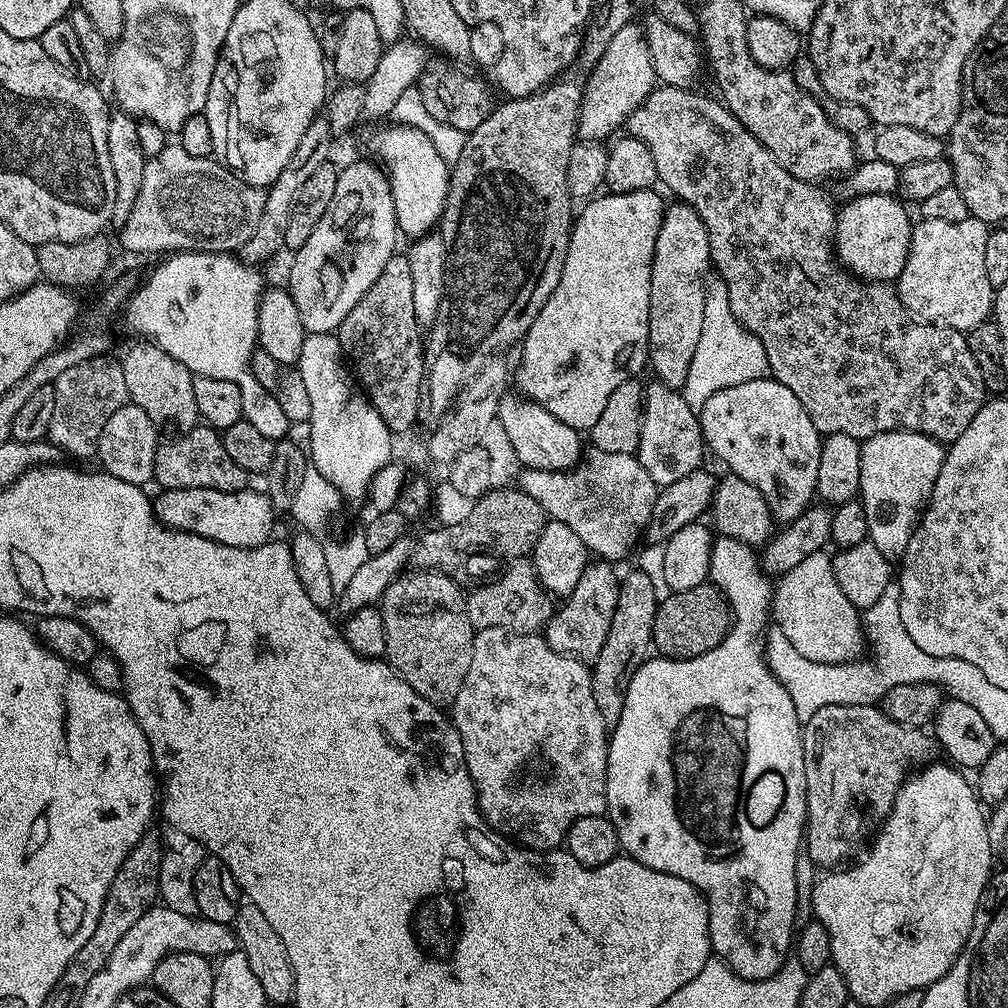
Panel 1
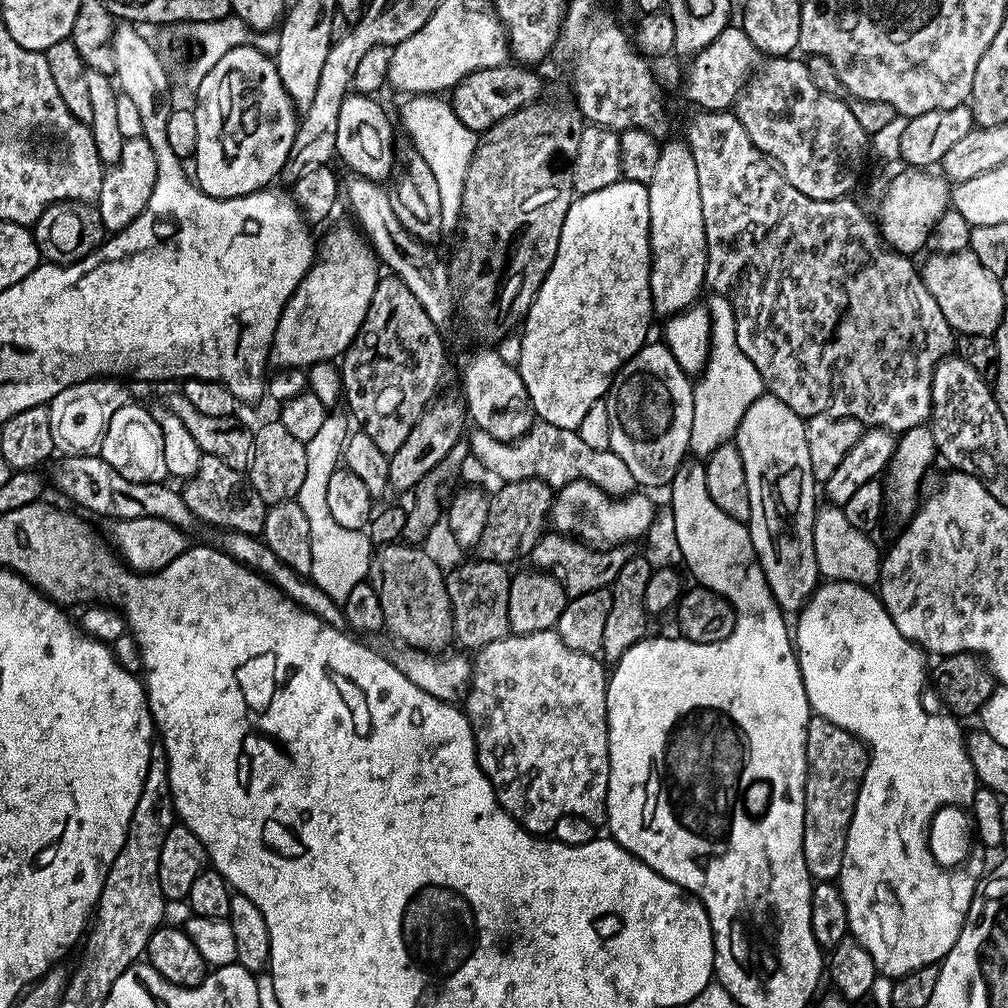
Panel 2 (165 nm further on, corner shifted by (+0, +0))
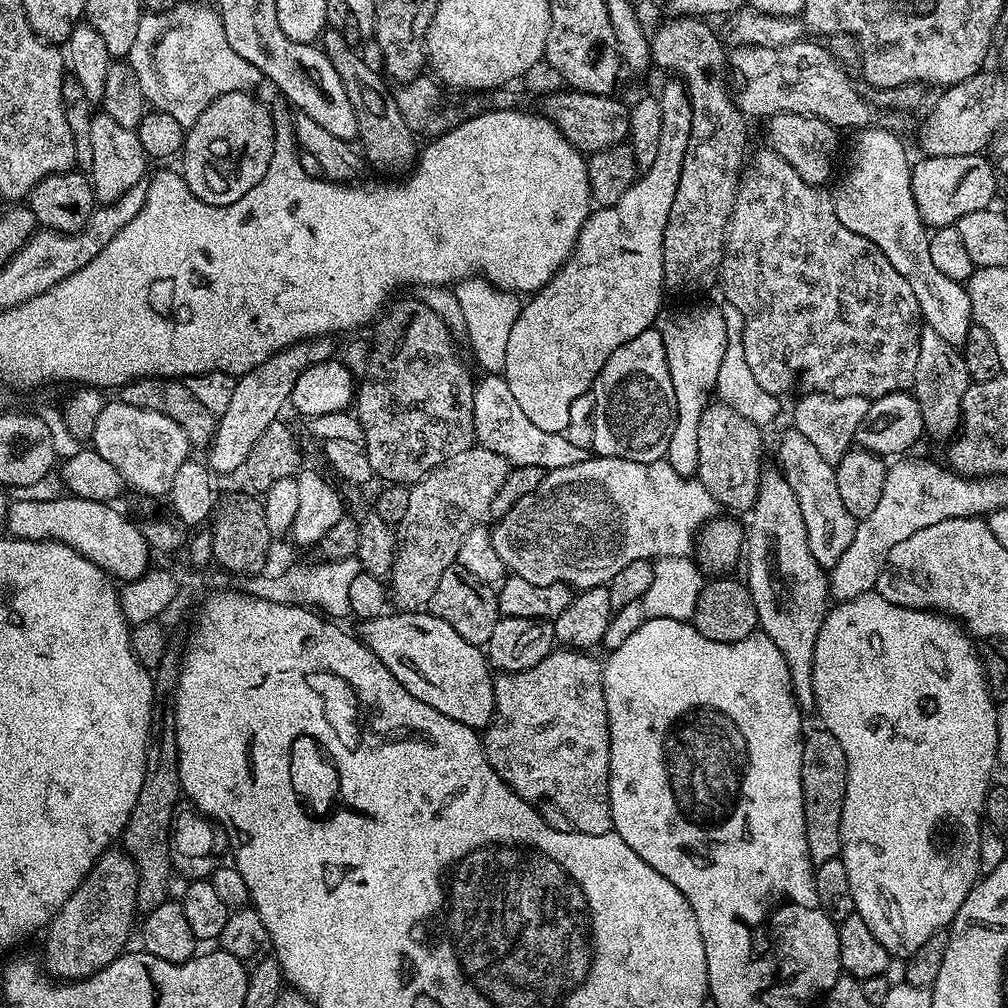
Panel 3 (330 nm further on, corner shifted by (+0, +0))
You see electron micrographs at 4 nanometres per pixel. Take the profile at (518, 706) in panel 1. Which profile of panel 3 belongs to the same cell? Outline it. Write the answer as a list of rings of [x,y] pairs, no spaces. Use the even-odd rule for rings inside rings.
[[[553,650],[549,656],[542,658],[538,666],[530,666],[530,670],[521,672],[501,672],[492,681],[494,686],[494,702],[496,714],[492,723],[483,729],[484,753],[494,766],[498,778],[514,790],[523,800],[529,802],[543,802],[549,800],[558,805],[566,813],[566,818],[573,823],[575,831],[586,834],[606,834],[613,831],[612,811],[610,810],[610,794],[608,793],[608,775],[610,774],[610,730],[608,729],[608,711],[606,710],[606,698],[604,697],[604,669],[601,661],[595,660],[592,654],[584,650]]]

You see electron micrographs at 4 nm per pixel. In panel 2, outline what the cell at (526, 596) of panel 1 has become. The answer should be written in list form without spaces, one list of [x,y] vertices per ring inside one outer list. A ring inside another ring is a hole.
[[[473,558],[469,564],[460,564],[444,577],[446,594],[452,607],[452,634],[455,643],[464,648],[479,650],[490,642],[509,635],[508,599],[510,572],[505,565],[493,560]]]

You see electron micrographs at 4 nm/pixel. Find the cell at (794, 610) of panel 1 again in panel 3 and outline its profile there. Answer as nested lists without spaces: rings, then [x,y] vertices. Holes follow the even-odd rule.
[[[873,590],[862,594],[853,600],[846,600],[837,603],[835,607],[829,611],[822,622],[822,630],[818,630],[818,642],[814,646],[814,698],[816,699],[816,712],[822,723],[823,731],[834,734],[834,738],[838,738],[838,742],[842,742],[842,750],[846,750],[846,766],[848,767],[848,781],[846,782],[846,798],[842,806],[842,850],[839,859],[844,861],[846,866],[846,874],[850,877],[850,894],[854,894],[854,902],[856,903],[855,915],[862,918],[862,922],[866,922],[873,931],[874,936],[878,938],[878,942],[882,942],[882,946],[886,946],[889,957],[907,958],[914,954],[914,950],[918,950],[918,946],[922,946],[922,942],[926,942],[926,938],[930,938],[930,934],[941,931],[945,926],[951,925],[952,920],[958,914],[958,910],[962,906],[962,902],[966,902],[966,898],[970,894],[970,890],[975,886],[978,877],[981,875],[979,866],[979,838],[982,828],[982,813],[985,811],[987,802],[988,789],[994,784],[992,779],[992,771],[998,768],[996,759],[996,751],[998,750],[998,718],[996,710],[997,701],[994,699],[994,693],[988,686],[988,680],[984,677],[984,663],[980,661],[980,654],[977,645],[974,643],[973,637],[969,635],[963,624],[955,621],[950,616],[945,616],[938,612],[929,612],[919,608],[903,608],[902,606],[894,606],[894,602],[886,602],[886,598],[882,598],[880,593]],[[943,824],[953,824],[962,831],[957,834],[956,841],[943,852],[936,845],[935,832],[939,830]]]

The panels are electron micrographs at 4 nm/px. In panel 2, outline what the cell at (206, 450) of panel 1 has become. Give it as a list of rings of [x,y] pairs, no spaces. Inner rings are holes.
[[[201,455],[196,473],[189,480],[183,481],[182,495],[197,521],[205,520],[206,523],[213,524],[216,530],[261,535],[269,505],[252,489],[245,473],[226,466],[222,458]]]

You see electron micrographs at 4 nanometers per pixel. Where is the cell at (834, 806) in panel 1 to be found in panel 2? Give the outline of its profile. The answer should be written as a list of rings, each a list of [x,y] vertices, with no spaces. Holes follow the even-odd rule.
[[[819,718],[809,719],[806,734],[806,758],[808,777],[804,791],[804,829],[802,850],[806,858],[806,870],[813,881],[835,881],[842,870],[842,858],[846,850],[846,834],[858,790],[868,765],[868,749],[854,734]]]

